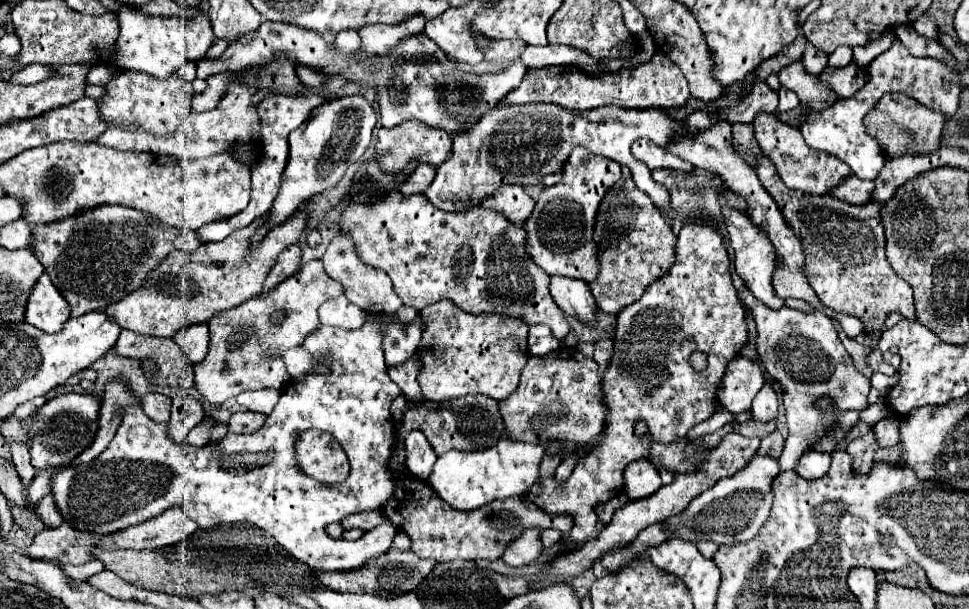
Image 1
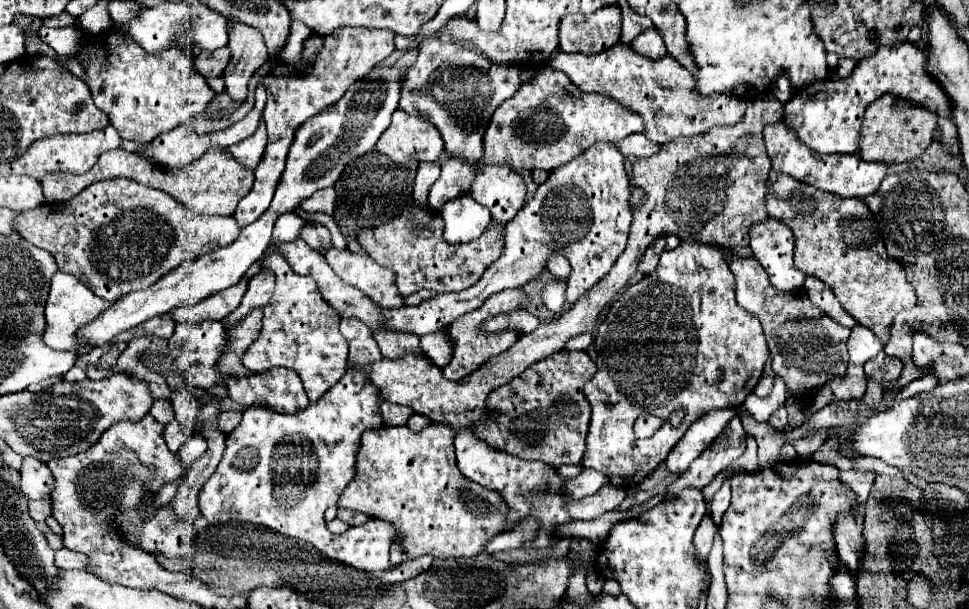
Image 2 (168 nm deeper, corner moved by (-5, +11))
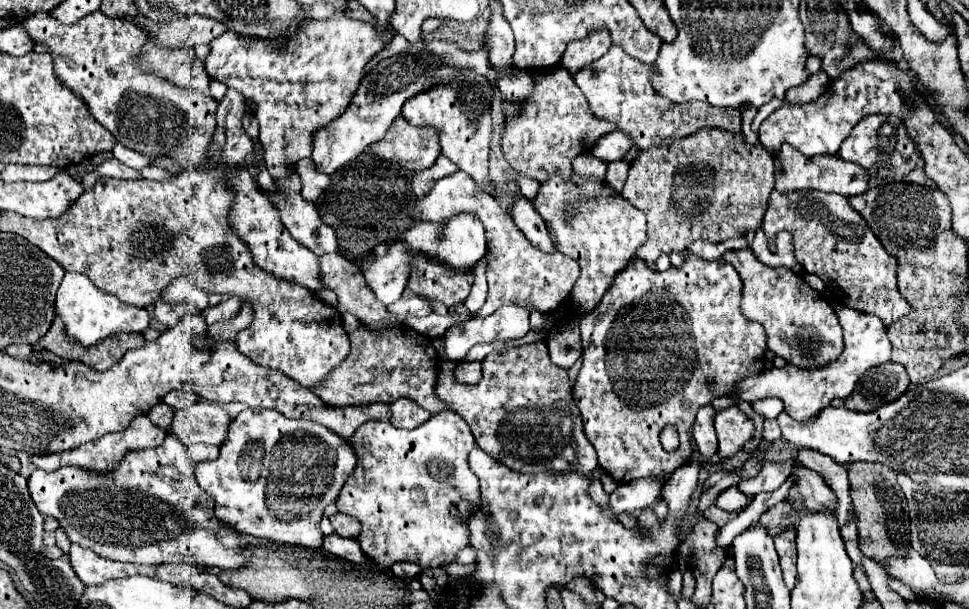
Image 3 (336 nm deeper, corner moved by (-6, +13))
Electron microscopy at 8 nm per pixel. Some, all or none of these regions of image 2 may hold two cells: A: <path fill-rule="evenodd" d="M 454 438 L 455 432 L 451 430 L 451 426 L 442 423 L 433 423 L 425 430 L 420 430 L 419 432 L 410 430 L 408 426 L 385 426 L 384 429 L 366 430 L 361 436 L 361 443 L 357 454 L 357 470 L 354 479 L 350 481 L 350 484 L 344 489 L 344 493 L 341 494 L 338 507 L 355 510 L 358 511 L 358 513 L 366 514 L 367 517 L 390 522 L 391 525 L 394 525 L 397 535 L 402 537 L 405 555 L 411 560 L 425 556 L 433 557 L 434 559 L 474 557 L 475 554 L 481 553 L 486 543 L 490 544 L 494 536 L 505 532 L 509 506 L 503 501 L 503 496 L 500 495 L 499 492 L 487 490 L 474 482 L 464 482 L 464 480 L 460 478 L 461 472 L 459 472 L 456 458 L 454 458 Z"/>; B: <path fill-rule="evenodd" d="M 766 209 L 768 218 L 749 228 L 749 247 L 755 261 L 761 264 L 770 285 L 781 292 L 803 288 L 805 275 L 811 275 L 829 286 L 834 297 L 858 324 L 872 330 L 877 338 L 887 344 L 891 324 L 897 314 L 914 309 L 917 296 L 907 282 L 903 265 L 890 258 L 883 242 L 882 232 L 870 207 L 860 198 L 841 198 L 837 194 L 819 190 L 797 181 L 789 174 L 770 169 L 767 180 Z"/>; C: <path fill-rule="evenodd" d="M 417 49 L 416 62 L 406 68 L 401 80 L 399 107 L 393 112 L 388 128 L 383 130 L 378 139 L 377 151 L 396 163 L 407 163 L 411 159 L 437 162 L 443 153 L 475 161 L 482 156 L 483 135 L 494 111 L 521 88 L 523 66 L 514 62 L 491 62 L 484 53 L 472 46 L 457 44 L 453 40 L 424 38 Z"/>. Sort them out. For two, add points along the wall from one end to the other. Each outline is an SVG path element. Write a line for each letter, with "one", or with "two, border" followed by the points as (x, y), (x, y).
A: one
B: two, border (768, 217), (778, 219), (792, 232), (794, 238), (792, 261), (805, 274)
C: two, border (398, 107), (408, 113), (418, 114), (428, 120), (441, 135), (445, 152)

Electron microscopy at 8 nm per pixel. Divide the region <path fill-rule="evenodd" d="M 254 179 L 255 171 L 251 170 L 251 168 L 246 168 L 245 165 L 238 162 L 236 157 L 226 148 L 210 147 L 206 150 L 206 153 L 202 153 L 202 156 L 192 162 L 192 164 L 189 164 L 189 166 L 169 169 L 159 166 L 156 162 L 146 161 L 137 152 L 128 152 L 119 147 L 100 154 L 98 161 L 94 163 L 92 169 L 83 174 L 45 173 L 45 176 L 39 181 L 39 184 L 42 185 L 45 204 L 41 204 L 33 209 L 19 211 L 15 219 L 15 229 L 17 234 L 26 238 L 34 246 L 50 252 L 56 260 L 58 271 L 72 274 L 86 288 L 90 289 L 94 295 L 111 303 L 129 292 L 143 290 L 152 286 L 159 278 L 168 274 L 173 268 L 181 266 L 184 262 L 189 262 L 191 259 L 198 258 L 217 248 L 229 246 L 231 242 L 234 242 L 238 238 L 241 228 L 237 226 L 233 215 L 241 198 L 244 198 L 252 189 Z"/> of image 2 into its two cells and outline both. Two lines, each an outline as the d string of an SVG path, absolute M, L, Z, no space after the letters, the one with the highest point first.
M119 147L100 154L92 169L83 174L45 173L39 184L42 185L45 203L54 204L68 202L94 182L109 178L129 178L150 188L162 190L174 200L187 206L189 210L194 211L194 214L227 217L234 215L241 198L244 198L252 189L255 171L246 168L229 150L221 147L210 147L189 166L173 169L159 166L156 162L146 161L137 152L128 152Z
M109 178L94 182L68 202L45 203L33 209L19 211L15 229L17 234L34 246L50 252L56 260L58 271L72 274L94 295L111 303L129 292L152 286L159 278L184 262L229 246L238 238L241 228L237 226L233 216L194 214L194 211L162 190L150 188L129 178Z

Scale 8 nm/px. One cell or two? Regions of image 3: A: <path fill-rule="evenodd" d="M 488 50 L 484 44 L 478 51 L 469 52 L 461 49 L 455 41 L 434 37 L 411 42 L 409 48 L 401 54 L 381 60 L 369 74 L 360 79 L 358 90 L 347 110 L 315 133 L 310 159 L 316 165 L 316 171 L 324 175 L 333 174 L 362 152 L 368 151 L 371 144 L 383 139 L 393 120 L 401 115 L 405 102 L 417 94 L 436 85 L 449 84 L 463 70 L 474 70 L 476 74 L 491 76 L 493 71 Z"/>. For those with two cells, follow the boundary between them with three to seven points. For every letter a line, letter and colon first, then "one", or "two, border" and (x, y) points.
A: one

